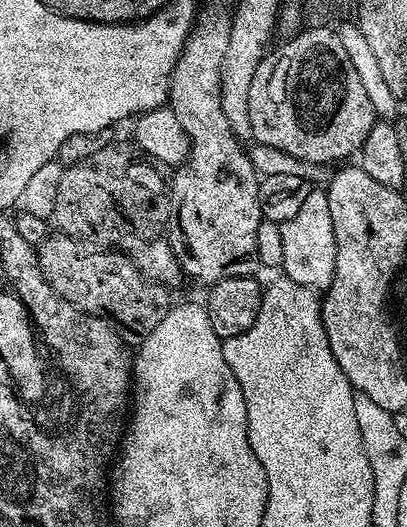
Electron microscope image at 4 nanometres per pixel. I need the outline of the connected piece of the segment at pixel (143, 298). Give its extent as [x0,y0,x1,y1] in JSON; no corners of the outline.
[37,235,172,338]

